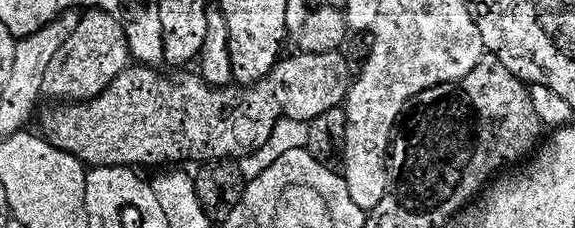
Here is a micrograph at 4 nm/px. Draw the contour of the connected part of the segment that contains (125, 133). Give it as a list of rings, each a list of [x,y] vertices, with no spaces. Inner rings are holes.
[[[292,53],[292,58],[284,57],[275,63],[275,67],[269,72],[267,78],[262,78],[257,84],[252,86],[238,86],[232,84],[224,86],[222,90],[213,90],[208,82],[196,76],[194,73],[187,74],[184,78],[179,78],[174,82],[171,78],[159,74],[158,69],[132,65],[130,68],[121,72],[121,76],[117,76],[117,80],[113,80],[113,84],[105,92],[101,92],[101,96],[97,96],[88,102],[73,102],[70,104],[55,104],[52,110],[47,110],[43,114],[43,130],[42,137],[46,138],[49,144],[53,144],[53,148],[57,148],[61,152],[71,154],[78,162],[82,162],[84,167],[94,168],[96,166],[125,166],[128,168],[140,168],[139,166],[163,166],[159,168],[167,168],[170,162],[195,162],[194,164],[202,164],[205,162],[220,162],[226,158],[232,160],[242,160],[250,156],[253,152],[257,152],[257,148],[261,148],[261,144],[265,144],[265,140],[269,140],[269,136],[273,136],[273,128],[284,118],[292,118],[294,122],[310,123],[315,117],[321,116],[323,112],[330,109],[337,109],[344,105],[348,89],[353,81],[353,70],[347,67],[347,62],[342,57],[342,53],[334,54],[300,54]]]

